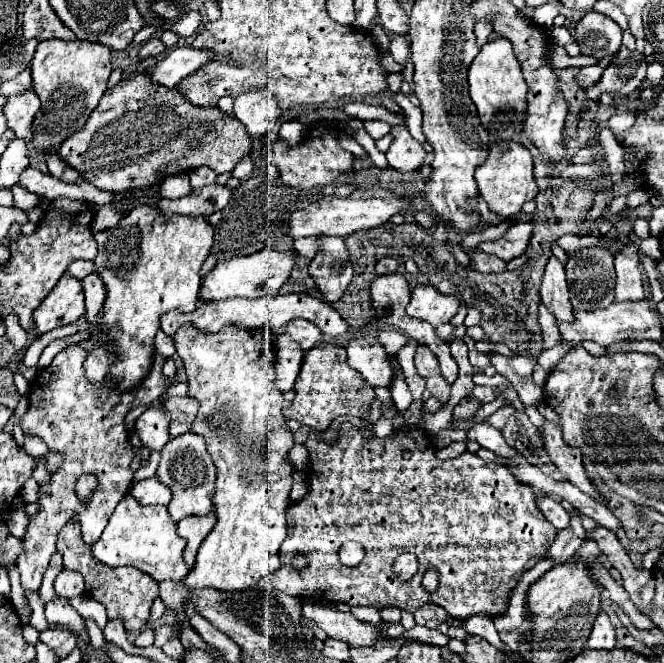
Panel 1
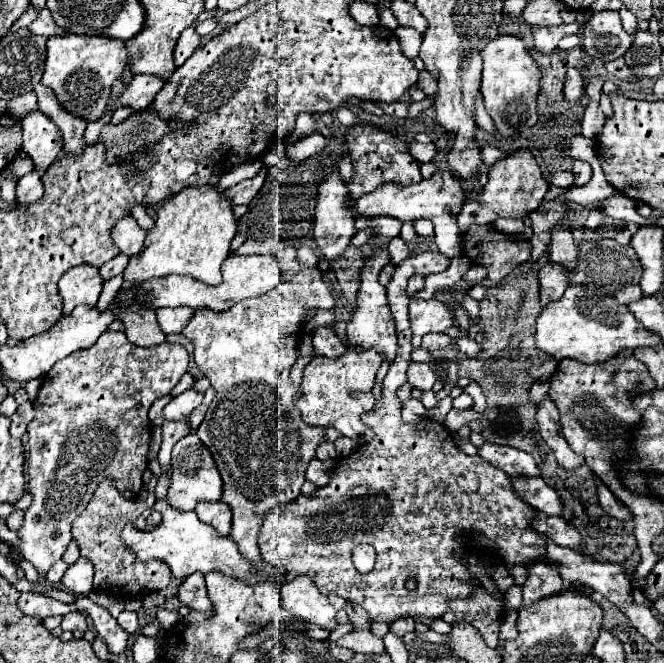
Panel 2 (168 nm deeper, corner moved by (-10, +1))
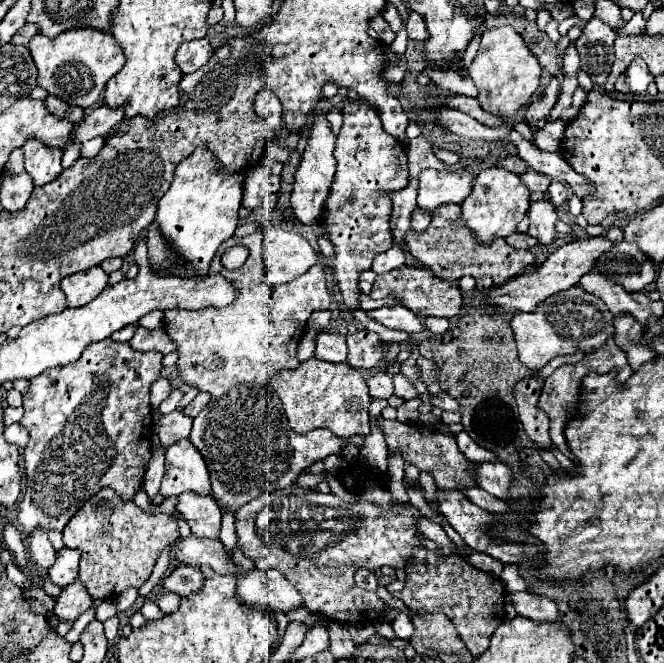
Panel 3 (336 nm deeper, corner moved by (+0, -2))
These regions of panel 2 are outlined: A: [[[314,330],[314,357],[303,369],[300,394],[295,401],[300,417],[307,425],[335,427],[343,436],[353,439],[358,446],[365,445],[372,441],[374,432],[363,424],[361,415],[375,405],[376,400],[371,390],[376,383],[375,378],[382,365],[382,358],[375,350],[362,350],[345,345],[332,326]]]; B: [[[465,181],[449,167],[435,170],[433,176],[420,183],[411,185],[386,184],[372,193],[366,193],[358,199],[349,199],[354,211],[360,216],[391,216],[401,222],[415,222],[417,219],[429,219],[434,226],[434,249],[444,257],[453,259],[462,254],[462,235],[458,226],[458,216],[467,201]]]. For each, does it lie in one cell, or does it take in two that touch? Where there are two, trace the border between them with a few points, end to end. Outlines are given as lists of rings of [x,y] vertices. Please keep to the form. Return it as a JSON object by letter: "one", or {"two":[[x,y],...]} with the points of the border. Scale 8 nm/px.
{"A":{"two":[[347,346],[336,357],[314,355]]},"B":"one"}

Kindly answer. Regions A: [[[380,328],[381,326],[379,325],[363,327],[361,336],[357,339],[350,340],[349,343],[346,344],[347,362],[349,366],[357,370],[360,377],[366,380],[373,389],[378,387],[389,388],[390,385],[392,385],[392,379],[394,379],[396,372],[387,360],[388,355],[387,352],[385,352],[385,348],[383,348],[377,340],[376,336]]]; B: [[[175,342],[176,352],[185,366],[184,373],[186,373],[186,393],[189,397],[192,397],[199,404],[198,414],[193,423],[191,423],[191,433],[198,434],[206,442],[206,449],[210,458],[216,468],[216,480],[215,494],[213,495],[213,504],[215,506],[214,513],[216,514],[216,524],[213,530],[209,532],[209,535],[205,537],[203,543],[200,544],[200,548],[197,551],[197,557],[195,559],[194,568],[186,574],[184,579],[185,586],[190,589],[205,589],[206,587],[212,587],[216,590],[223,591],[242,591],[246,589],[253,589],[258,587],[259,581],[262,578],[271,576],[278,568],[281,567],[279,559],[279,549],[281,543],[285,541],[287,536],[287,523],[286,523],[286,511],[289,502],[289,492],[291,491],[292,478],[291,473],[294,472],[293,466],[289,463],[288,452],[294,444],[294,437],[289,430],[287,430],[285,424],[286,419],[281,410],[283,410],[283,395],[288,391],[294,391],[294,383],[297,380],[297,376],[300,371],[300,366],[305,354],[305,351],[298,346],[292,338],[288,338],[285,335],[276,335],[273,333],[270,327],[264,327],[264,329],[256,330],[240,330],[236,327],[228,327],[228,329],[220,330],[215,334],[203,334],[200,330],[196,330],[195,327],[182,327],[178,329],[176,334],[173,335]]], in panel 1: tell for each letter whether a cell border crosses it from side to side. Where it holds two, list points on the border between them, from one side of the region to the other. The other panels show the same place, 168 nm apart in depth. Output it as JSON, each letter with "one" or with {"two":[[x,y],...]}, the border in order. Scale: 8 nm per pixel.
{"A":"one","B":{"two":[[277,336],[275,339],[273,363],[274,384],[284,394]]}}

